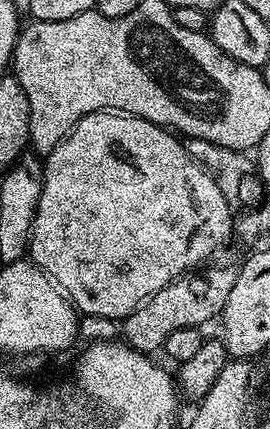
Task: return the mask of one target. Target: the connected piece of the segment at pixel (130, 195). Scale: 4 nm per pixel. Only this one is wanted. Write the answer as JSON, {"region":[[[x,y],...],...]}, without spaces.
{"region":[[[98,110],[95,114],[81,118],[70,129],[65,140],[51,154],[45,155],[40,204],[36,208],[36,220],[32,224],[28,258],[58,283],[62,293],[73,302],[79,315],[86,317],[87,314],[90,318],[126,319],[136,307],[147,302],[156,292],[160,292],[160,288],[164,288],[175,278],[183,277],[184,272],[191,269],[190,262],[205,263],[205,258],[217,246],[224,245],[229,240],[230,233],[235,233],[235,219],[230,219],[231,203],[221,194],[212,176],[190,158],[185,145],[177,140],[179,141],[165,126],[157,126],[143,118],[136,118],[133,114]]]}

